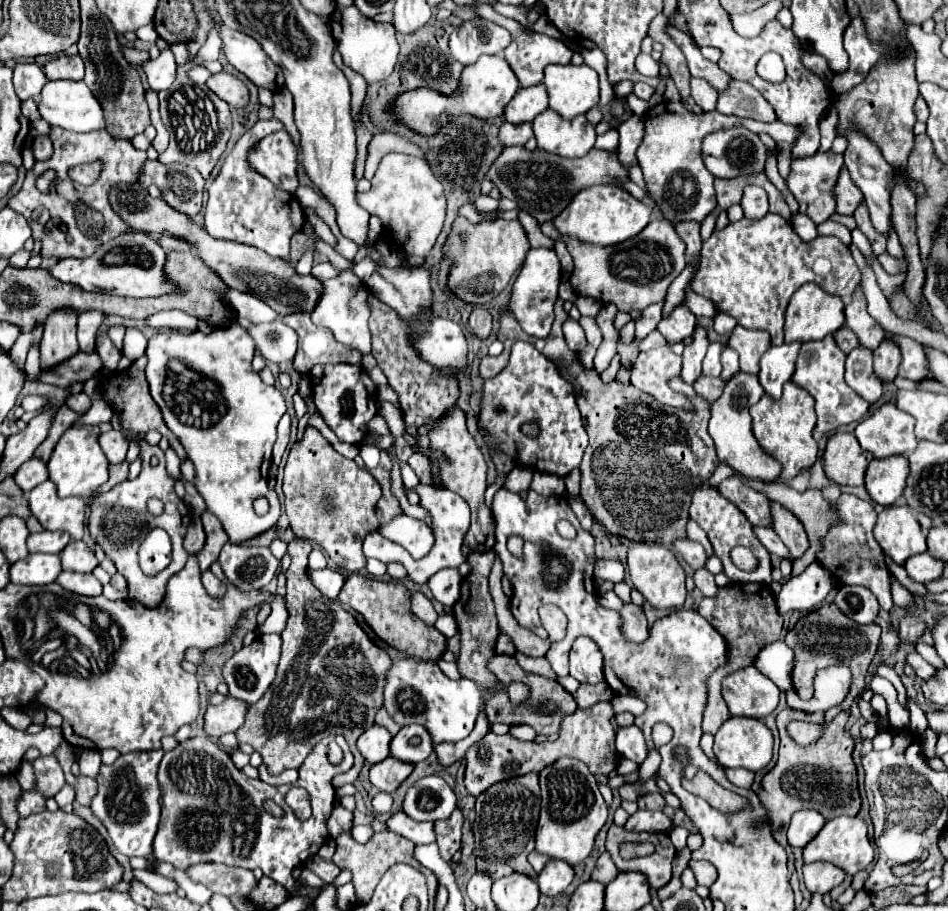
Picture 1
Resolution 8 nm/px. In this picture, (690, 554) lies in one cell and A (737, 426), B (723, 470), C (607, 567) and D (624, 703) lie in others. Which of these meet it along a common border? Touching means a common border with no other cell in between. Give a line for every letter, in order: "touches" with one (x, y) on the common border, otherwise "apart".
A: apart
B: apart
C: apart
D: apart

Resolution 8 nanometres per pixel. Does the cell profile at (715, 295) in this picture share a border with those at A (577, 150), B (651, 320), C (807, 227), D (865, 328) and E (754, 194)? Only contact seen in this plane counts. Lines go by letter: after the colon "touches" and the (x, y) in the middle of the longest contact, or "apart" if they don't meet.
A: apart
B: apart
C: touches (799, 235)
D: touches (854, 294)
E: touches (756, 219)

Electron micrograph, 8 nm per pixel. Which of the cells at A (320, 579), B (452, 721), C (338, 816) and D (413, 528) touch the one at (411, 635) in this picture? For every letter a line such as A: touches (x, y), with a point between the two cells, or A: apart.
A: touches (342, 586)
B: touches (421, 658)
C: apart
D: apart

